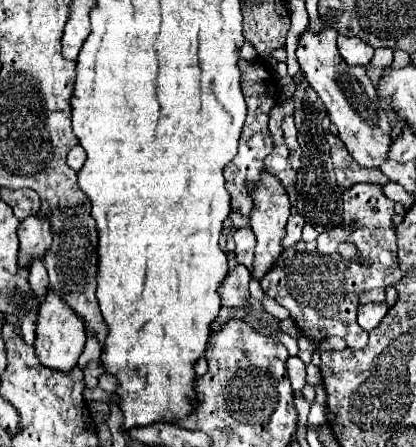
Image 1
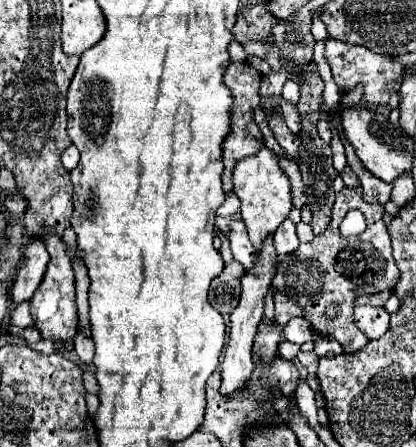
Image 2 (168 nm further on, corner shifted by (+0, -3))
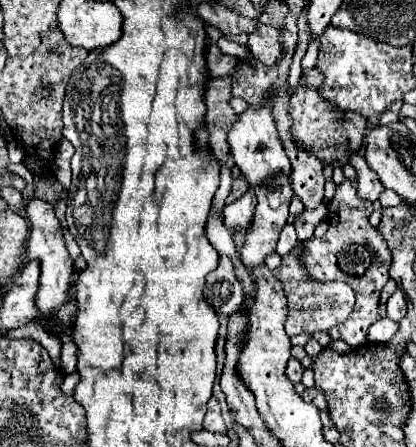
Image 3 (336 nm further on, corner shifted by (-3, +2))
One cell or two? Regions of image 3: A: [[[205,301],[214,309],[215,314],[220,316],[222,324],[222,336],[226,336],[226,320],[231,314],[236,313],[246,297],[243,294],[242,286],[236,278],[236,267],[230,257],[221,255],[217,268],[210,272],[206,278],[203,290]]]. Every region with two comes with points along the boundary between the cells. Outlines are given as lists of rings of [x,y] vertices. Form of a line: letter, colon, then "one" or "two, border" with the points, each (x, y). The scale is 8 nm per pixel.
A: one

